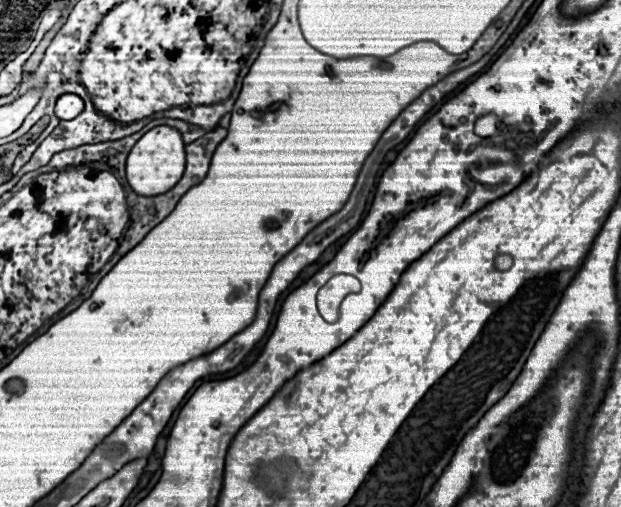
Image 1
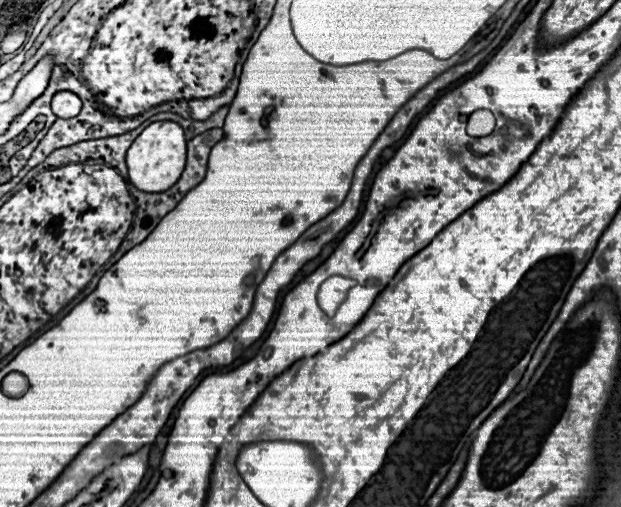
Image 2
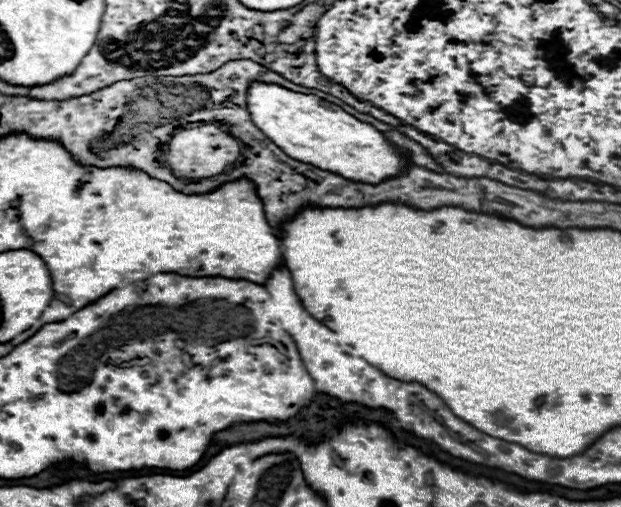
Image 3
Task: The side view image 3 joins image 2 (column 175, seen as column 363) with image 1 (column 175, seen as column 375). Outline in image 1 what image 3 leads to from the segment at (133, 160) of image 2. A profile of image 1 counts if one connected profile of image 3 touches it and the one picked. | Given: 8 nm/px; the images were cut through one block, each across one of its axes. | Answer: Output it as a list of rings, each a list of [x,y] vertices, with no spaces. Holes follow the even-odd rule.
[[[166,124],[154,126],[130,150],[126,160],[126,178],[130,188],[136,190],[140,196],[154,196],[156,192],[166,192],[180,180],[184,172],[184,164],[186,164],[186,152],[184,152],[182,134]]]

